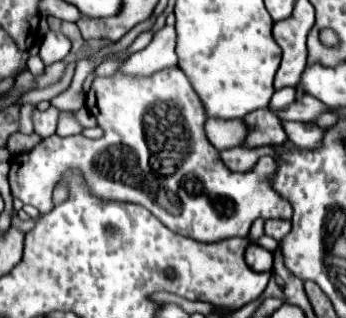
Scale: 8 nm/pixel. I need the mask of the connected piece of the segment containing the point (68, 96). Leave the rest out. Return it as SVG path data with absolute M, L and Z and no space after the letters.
M87 59L79 61L79 63L77 63L77 69L81 69L81 71L75 71L69 89L63 91L63 93L59 93L57 97L53 97L53 99L51 99L51 105L57 107L59 111L77 111L77 109L81 109L81 107L85 105L83 81L85 81L87 73L93 71L93 67L95 67L95 65L89 63Z

